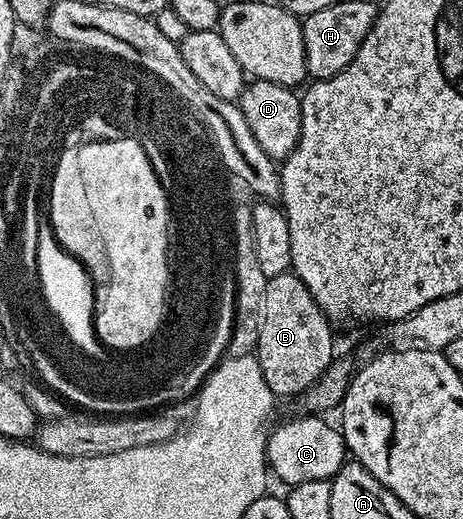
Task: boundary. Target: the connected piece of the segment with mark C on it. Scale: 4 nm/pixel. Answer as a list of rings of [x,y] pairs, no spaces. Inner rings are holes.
[[[299,416],[267,435],[267,464],[272,475],[287,482],[288,487],[305,484],[309,480],[328,481],[348,461],[349,451],[343,442],[343,432],[338,425],[330,426],[323,416]]]

